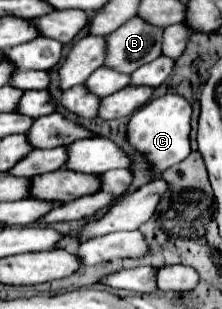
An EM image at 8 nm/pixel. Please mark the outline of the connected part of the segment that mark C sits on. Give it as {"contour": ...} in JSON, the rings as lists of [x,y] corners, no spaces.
{"contour":[[[167,93],[159,99],[153,99],[145,103],[145,107],[137,109],[135,115],[131,117],[127,125],[129,143],[137,147],[137,151],[141,151],[155,165],[157,173],[161,173],[173,163],[181,163],[191,153],[191,141],[189,141],[191,115],[193,115],[193,107],[183,95]]]}

